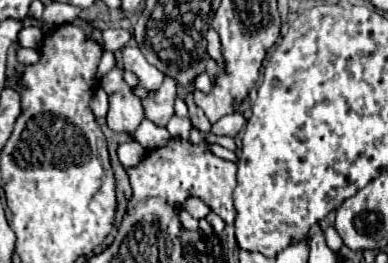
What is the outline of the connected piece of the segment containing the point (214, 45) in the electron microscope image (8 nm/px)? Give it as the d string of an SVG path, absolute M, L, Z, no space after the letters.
M212 28L206 34L206 40L208 40L208 54L210 54L210 58L214 58L222 66L222 62L218 60L220 58L220 38L218 38L218 34Z

